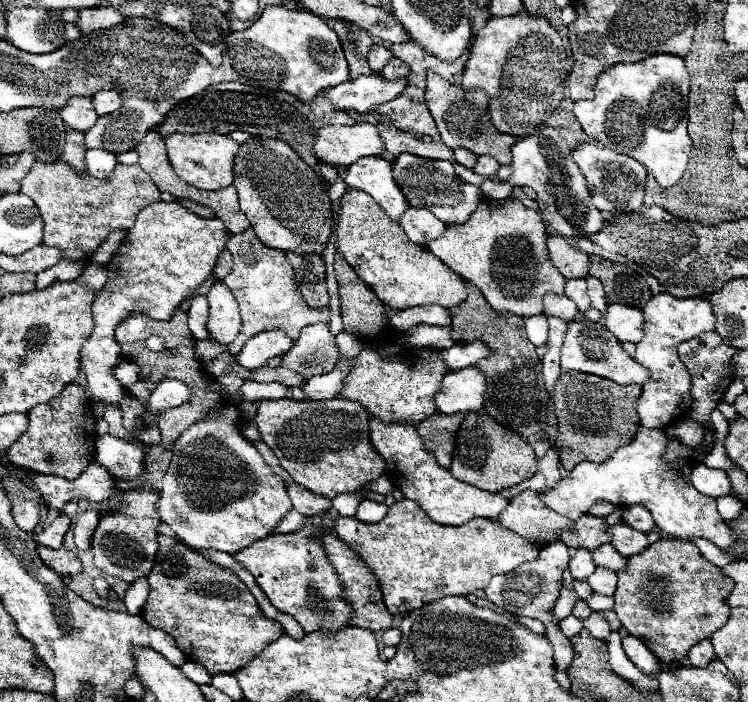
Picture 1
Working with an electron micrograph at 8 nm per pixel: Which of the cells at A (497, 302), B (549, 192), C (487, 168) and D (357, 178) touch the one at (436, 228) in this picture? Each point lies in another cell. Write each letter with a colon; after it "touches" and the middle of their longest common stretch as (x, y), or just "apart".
A: touches (438, 237)
B: apart
C: apart
D: touches (402, 214)

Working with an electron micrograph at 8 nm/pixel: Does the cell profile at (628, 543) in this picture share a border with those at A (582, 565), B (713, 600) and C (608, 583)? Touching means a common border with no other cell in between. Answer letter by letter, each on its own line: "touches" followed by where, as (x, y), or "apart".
A: apart
B: touches (638, 552)
C: apart

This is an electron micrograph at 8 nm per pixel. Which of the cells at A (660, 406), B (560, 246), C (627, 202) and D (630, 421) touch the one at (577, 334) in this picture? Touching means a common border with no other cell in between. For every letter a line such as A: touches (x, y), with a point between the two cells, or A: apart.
A: touches (645, 367)
B: apart
C: apart
D: touches (602, 377)

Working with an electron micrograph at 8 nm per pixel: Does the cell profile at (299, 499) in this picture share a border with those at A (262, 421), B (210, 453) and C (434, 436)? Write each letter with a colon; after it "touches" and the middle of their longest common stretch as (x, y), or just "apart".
A: touches (312, 491)
B: touches (288, 495)
C: apart

